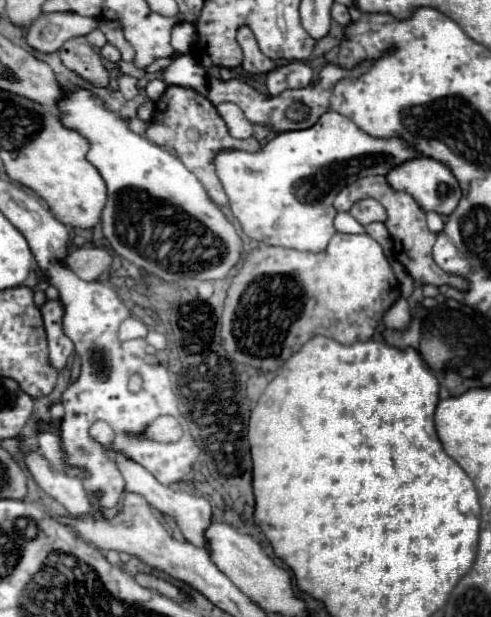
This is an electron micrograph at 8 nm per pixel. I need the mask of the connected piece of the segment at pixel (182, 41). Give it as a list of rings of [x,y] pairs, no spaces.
[[[178,23],[171,33],[171,45],[177,54],[189,53],[196,27],[192,23]]]

